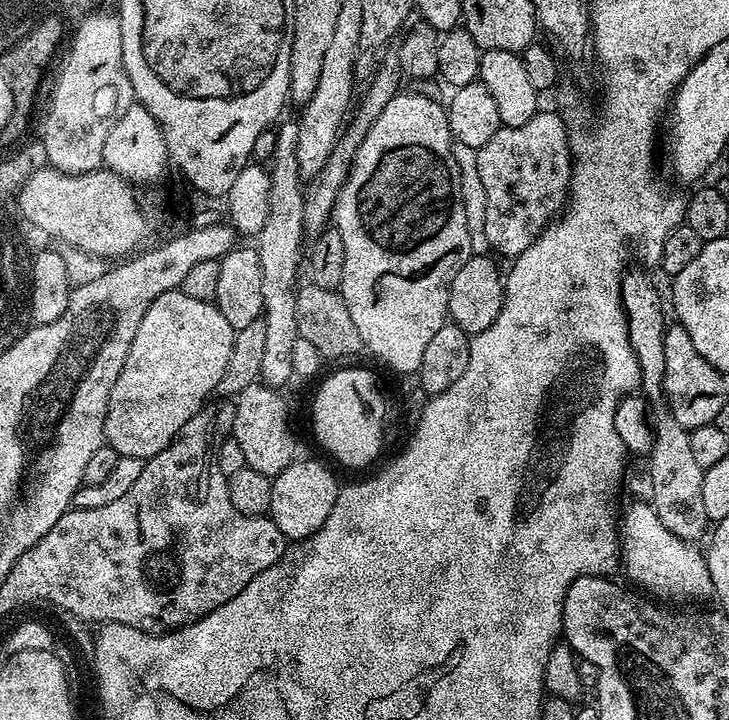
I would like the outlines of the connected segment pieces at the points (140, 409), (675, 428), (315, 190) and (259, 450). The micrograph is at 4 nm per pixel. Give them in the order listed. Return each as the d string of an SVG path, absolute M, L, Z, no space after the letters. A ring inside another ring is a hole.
M179 290L154 298L146 314L142 314L142 322L130 346L130 354L126 354L122 374L118 374L114 390L110 390L110 402L104 419L107 447L113 448L120 456L133 456L143 460L166 450L166 446L170 446L182 426L186 426L186 422L190 422L190 418L194 418L194 414L198 414L198 410L216 392L222 374L226 374L226 362L230 362L236 333L237 329L232 328L226 318L222 318L215 303L190 298Z
M667 414L655 421L652 434L652 451L648 464L648 484L652 487L650 503L652 509L662 518L666 530L670 530L679 540L699 541L699 536L709 531L710 522L702 503L702 478L704 468L698 466L690 451L689 429L678 426L674 418Z
M381 69L372 74L368 82L370 83L369 88L365 90L361 102L359 99L349 122L345 125L339 139L336 141L334 150L331 152L330 157L327 158L325 166L319 171L318 175L313 177L313 180L309 183L311 184L310 188L308 186L304 192L305 233L321 233L329 221L333 219L336 211L336 198L340 193L341 187L345 184L345 179L348 177L350 166L353 164L353 156L357 153L358 146L361 145L374 120L386 108L386 103L390 102L397 95L400 88L398 86L400 80L402 81L401 73L395 69L393 71L383 71Z
M263 382L243 388L239 396L235 397L236 409L231 434L231 439L238 442L246 458L247 467L270 478L282 474L282 470L292 464L298 447L298 440L288 425L288 404L279 394L275 387Z

